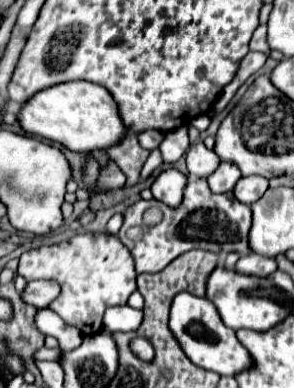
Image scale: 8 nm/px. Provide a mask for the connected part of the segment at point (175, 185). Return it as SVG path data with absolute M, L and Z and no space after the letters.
M168 167L154 179L150 189L154 193L154 199L158 199L158 201L162 201L166 205L180 205L186 181L188 181L186 175L182 175L174 167Z

